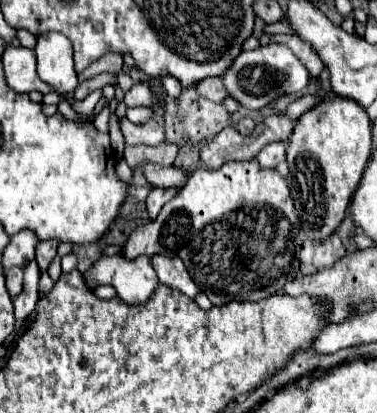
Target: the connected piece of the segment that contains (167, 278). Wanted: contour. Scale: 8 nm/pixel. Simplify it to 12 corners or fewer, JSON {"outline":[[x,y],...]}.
{"outline":[[155,255],[161,283],[187,293],[199,293],[179,257]]}

